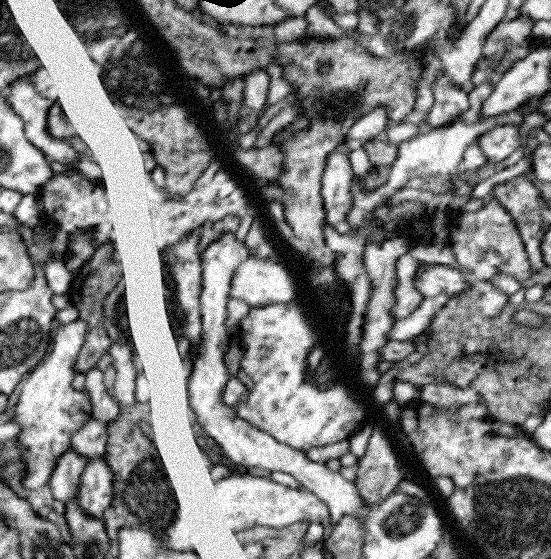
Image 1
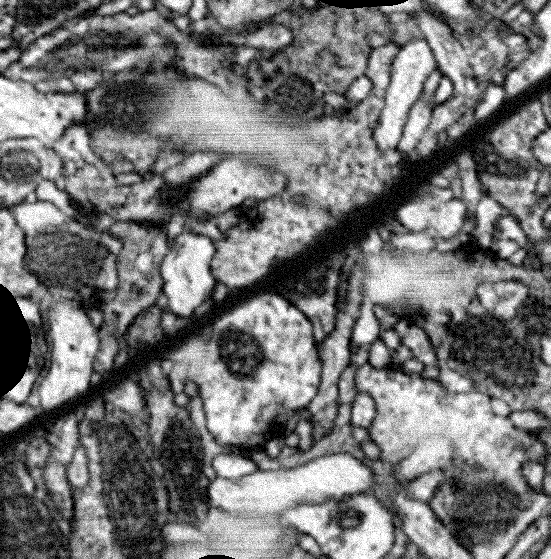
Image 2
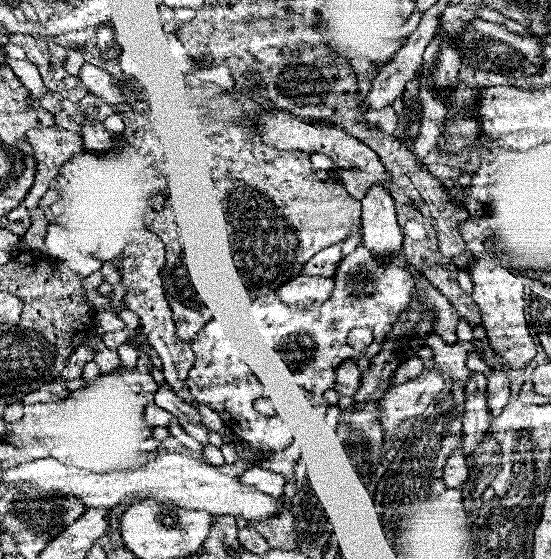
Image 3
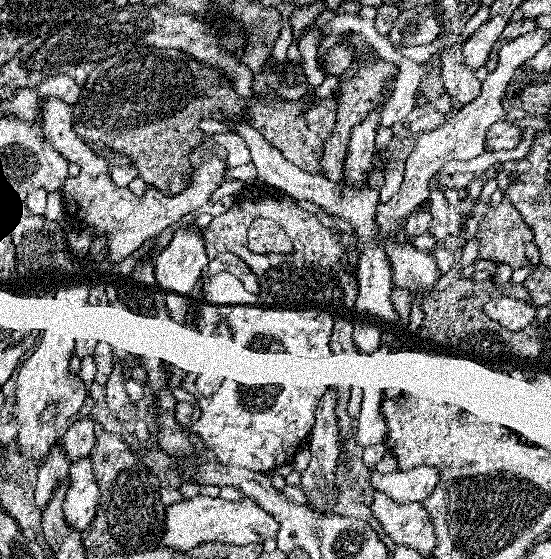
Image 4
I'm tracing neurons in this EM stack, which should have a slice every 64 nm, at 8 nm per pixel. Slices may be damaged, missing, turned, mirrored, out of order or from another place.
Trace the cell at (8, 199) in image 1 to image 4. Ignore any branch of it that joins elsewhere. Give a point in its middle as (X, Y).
(36, 202)

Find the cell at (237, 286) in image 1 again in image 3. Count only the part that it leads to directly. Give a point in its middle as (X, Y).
(303, 291)

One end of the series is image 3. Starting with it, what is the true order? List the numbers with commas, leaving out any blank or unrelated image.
3, 2, 4, 1

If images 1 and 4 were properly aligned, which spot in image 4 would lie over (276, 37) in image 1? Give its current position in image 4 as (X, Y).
(294, 28)

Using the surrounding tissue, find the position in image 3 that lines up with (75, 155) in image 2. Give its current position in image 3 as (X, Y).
(503, 155)

